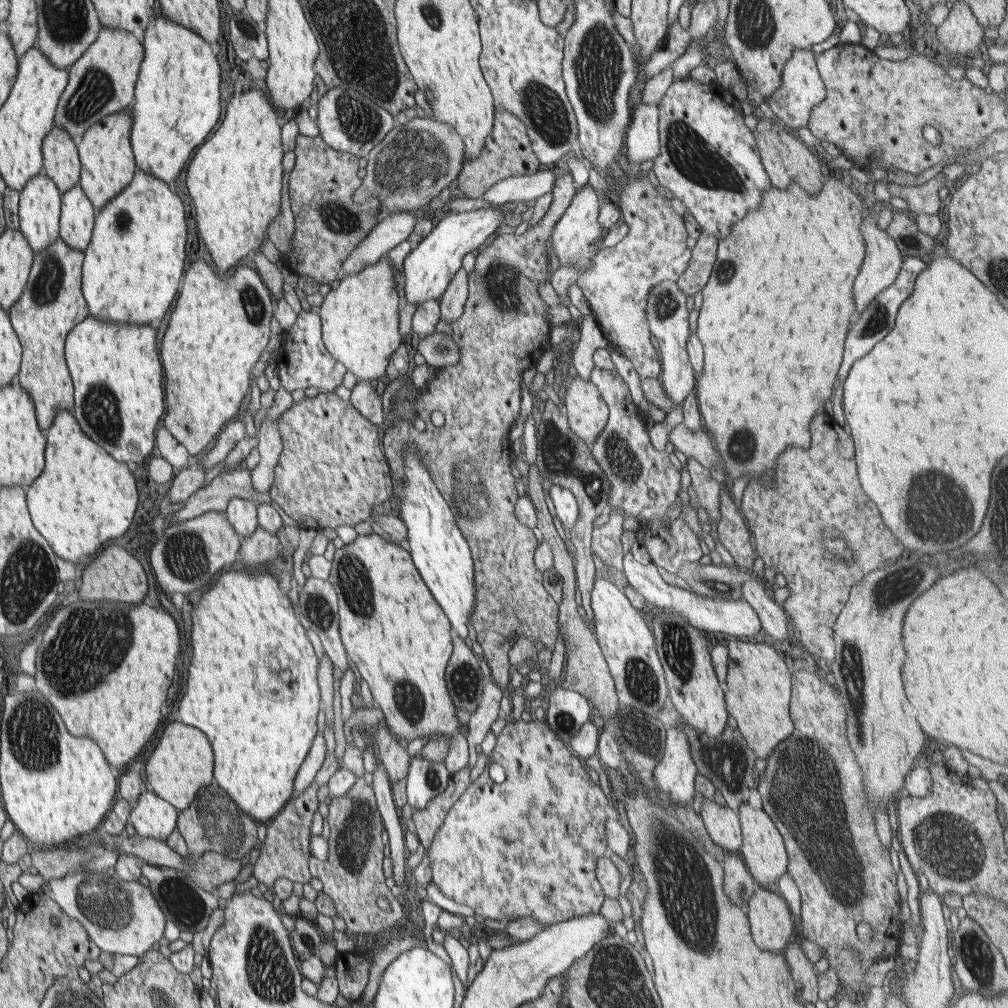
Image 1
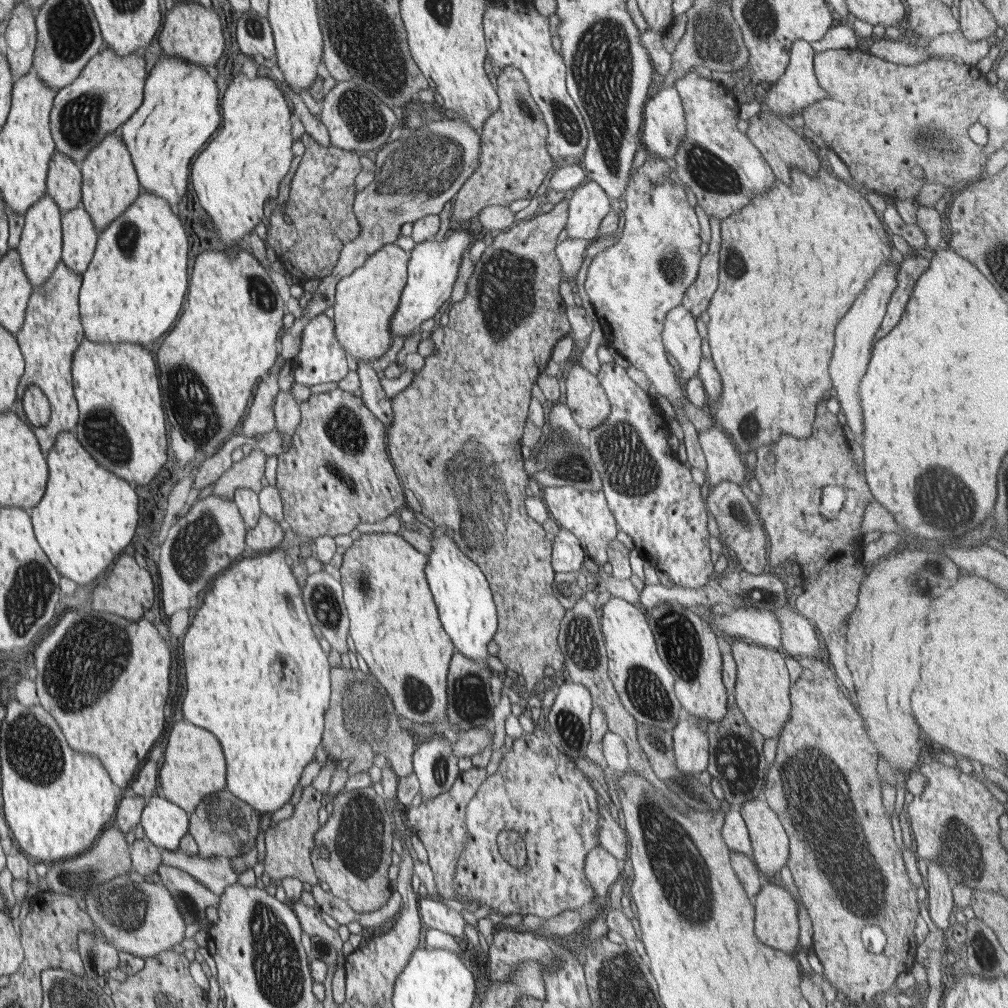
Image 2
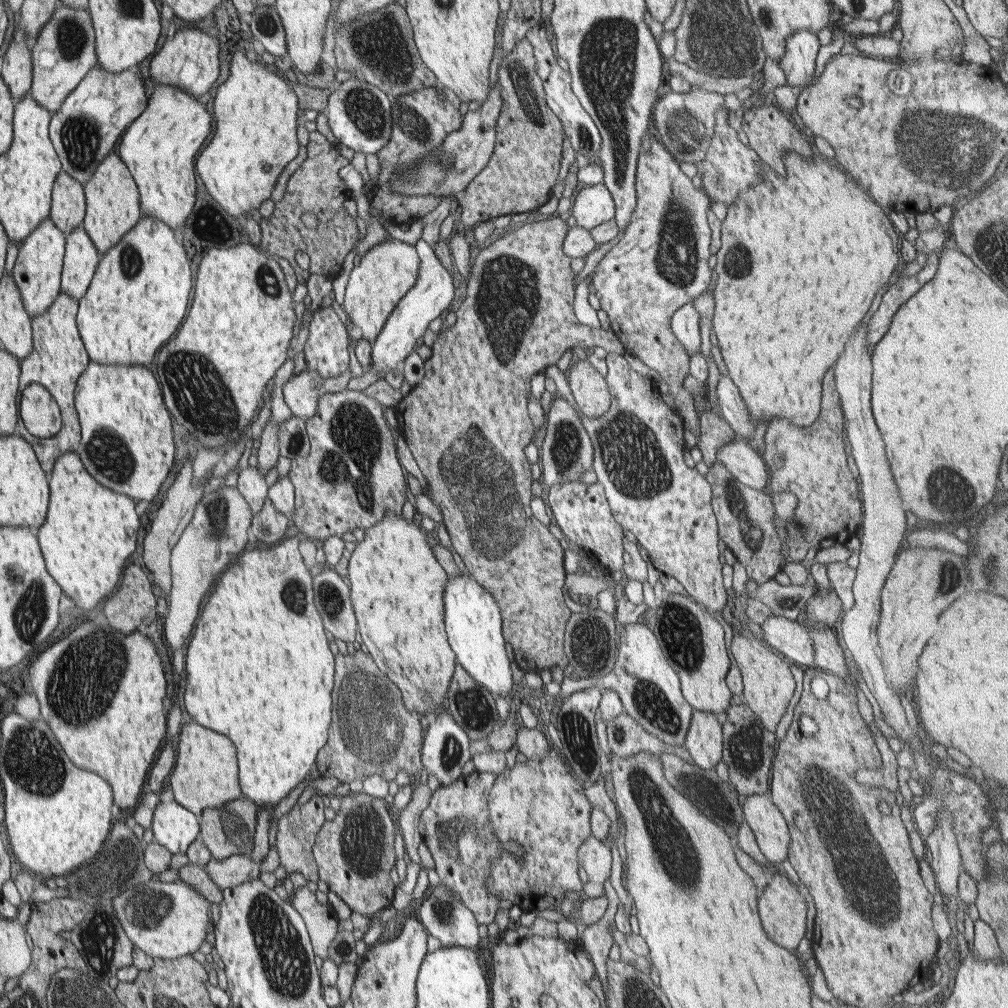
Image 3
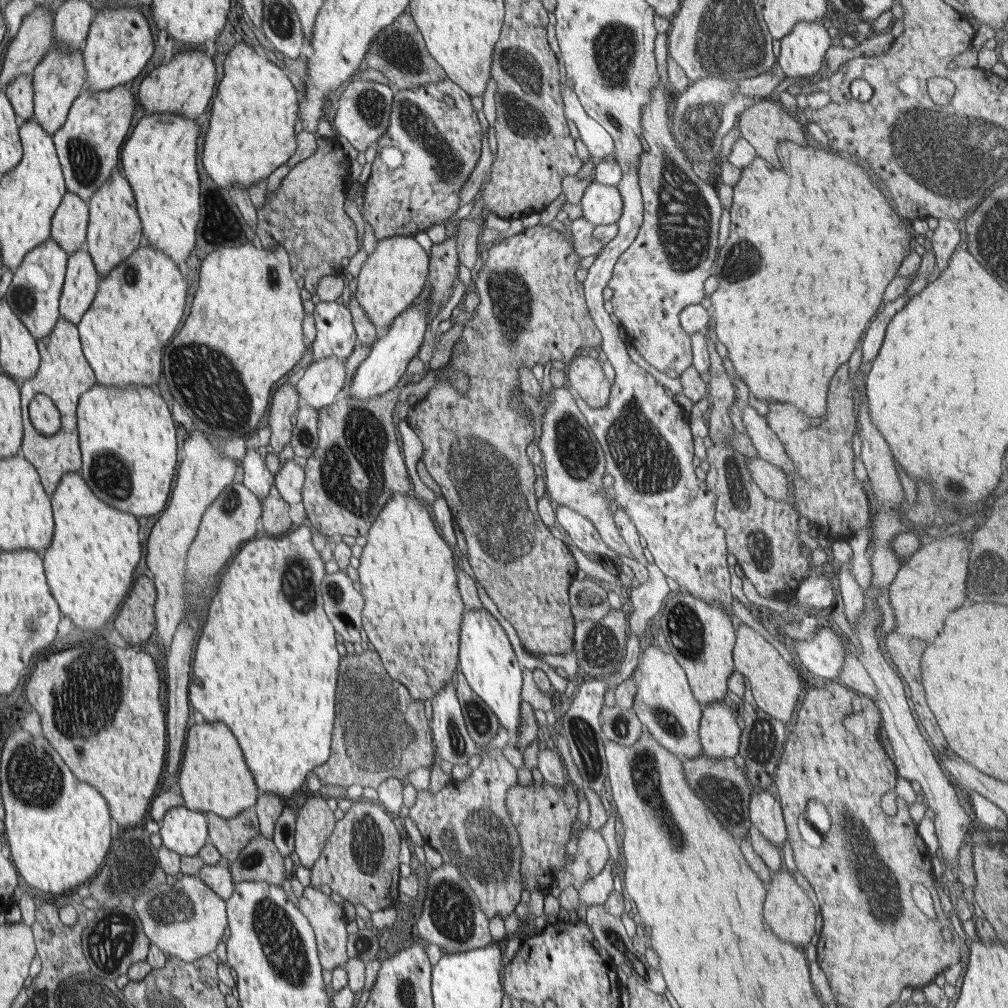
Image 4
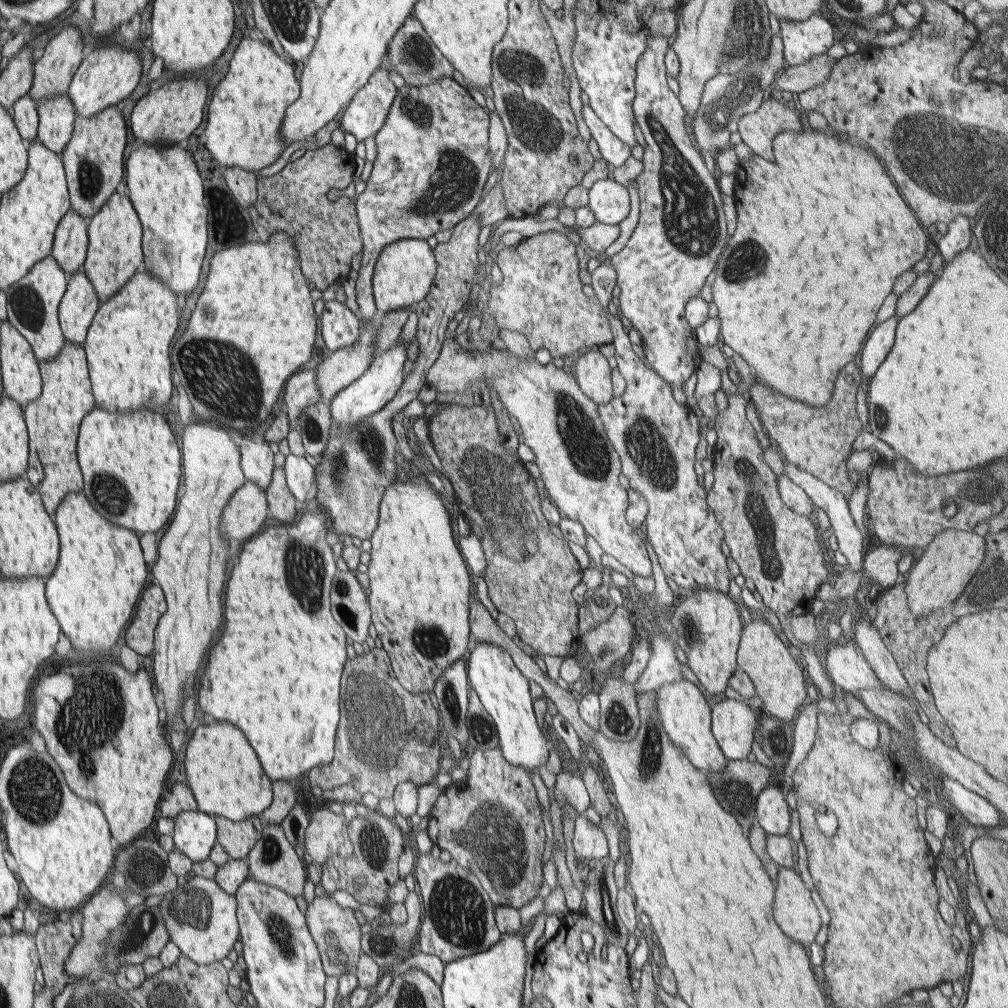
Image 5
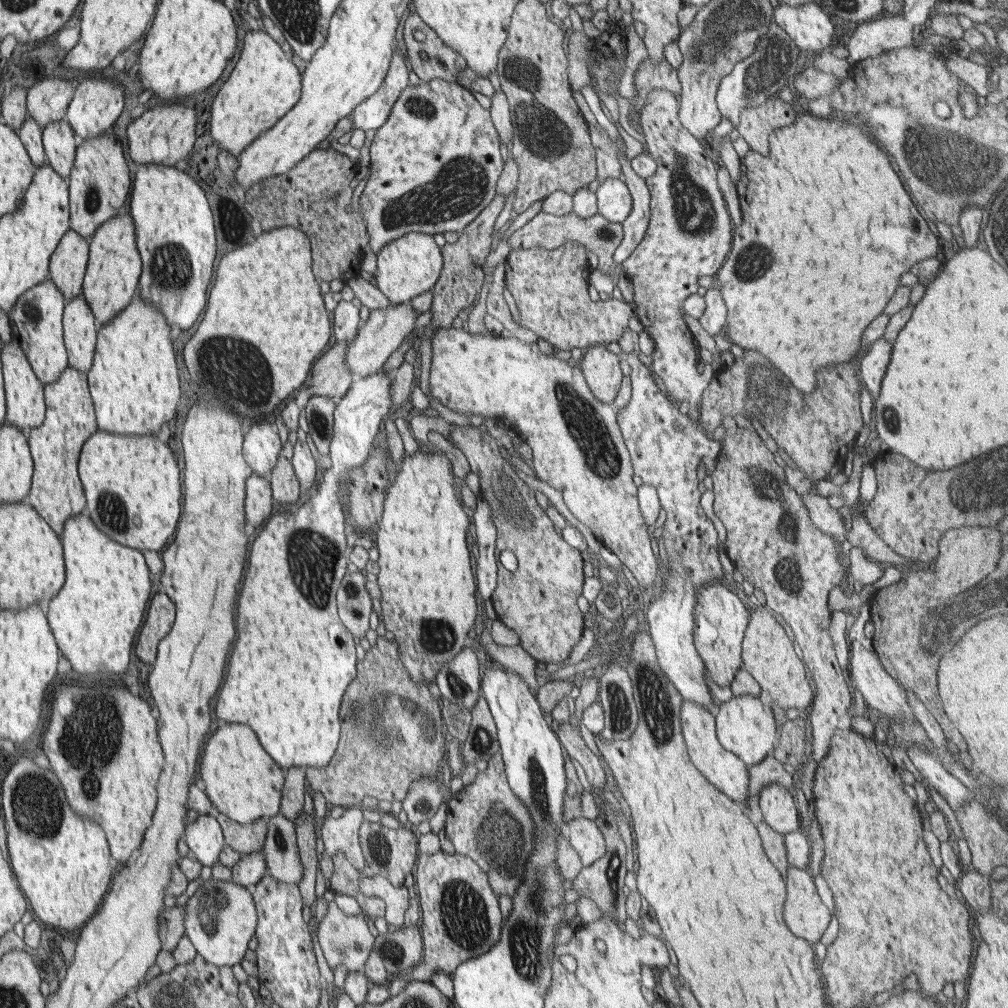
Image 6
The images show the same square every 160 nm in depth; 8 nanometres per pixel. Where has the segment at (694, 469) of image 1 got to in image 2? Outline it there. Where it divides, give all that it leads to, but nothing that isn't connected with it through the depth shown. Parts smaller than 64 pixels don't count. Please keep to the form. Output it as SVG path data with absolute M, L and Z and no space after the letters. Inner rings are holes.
M650 155L633 172L629 178L626 190L625 200L627 204L624 211L624 230L622 236L616 244L599 252L592 258L588 266L584 288L590 297L590 302L595 309L598 322L604 331L607 345L610 349L620 352L630 365L644 372L646 377L656 387L658 395L665 396L672 405L676 406L676 418L683 428L683 442L687 448L687 458L691 468L698 468L707 475L707 462L703 453L703 448L699 443L699 431L688 415L684 414L684 406L681 405L684 400L684 388L678 380L678 374L674 366L668 360L668 352L662 342L662 325L669 310L681 306L684 293L696 280L698 276L702 252L700 251L700 222L690 206L684 186L677 183L673 177L672 169L661 157Z

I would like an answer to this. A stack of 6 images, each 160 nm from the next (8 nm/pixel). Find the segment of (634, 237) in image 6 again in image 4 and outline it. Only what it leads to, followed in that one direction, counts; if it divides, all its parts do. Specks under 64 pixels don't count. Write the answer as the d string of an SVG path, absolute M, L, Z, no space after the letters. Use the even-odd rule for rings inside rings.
M565 84L560 86L560 90L565 115L578 128L579 137L586 144L590 156L596 161L611 159L615 149L613 137L584 110L575 90L570 90Z

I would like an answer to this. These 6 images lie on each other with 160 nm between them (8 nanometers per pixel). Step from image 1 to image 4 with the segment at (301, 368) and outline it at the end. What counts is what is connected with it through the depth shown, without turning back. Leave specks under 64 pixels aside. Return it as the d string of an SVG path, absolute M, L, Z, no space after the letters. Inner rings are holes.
M336 301L315 304L313 317L316 324L316 340L312 344L313 362L324 358L340 358L348 360L353 350L358 345L357 335L354 328L351 310L346 305L338 304Z

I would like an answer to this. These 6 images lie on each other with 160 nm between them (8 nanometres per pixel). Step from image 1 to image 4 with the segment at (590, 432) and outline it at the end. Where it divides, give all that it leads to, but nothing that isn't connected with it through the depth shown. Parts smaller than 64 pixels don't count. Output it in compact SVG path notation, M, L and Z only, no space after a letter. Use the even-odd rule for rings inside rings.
M578 356L568 367L566 382L570 389L594 410L606 406L612 384L604 375L602 363L590 356Z

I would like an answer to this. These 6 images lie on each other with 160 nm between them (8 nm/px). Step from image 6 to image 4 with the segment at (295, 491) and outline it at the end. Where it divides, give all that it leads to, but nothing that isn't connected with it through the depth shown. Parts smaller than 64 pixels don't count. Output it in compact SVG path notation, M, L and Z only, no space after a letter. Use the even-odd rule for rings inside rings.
M274 486L269 495L261 501L264 530L272 535L280 535L288 530L292 521L288 515L289 504L282 498L279 490Z

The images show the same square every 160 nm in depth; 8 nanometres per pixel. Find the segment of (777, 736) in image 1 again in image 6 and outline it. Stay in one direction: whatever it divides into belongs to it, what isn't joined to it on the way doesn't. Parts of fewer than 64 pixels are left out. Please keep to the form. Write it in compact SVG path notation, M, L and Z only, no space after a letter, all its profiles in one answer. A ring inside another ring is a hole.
M762 606L754 608L751 611L750 618L742 643L741 657L743 668L745 668L761 686L763 696L770 702L774 702L783 709L791 711L793 714L804 715L810 708L815 694L813 693L808 678L806 678L805 662L800 660L800 656L796 654L792 641L786 634L784 626Z

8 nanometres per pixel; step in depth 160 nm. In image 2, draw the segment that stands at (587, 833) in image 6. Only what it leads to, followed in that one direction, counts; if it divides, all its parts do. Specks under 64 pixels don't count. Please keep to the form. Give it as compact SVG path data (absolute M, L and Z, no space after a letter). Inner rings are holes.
M601 845L588 852L584 863L586 877L597 896L608 896L610 886L619 879L621 862Z

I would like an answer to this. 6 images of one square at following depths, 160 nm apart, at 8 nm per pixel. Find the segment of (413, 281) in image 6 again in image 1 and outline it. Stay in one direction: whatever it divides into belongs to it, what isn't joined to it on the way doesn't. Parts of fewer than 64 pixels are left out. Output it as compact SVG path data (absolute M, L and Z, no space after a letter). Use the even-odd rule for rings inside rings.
M384 256L357 273L342 276L324 297L321 304L322 342L330 356L340 362L358 381L379 380L386 373L390 358L405 338L399 332L400 300L395 268Z

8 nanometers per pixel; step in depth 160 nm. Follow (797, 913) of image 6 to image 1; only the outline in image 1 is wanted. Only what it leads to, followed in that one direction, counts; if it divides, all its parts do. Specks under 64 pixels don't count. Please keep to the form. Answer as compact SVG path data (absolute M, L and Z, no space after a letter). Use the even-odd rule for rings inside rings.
M759 886L748 901L751 937L760 950L783 952L796 928L788 903L780 895Z

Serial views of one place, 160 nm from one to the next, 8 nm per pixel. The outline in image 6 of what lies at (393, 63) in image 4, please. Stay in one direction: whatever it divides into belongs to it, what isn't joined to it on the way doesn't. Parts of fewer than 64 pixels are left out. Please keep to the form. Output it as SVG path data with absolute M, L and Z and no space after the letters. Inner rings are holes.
M413 10L404 22L404 42L408 49L408 66L419 76L422 82L441 78L448 82L455 82L459 72L468 63L466 59L453 48L443 43L443 40L428 26ZM421 30L426 34L426 41L416 40L414 32ZM420 52L428 54L428 61L424 61Z

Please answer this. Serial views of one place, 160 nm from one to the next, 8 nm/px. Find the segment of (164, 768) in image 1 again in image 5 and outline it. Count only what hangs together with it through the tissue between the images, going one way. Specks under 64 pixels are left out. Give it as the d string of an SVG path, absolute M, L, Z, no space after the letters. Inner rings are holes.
M216 721L212 725L200 725L186 749L185 758L187 783L194 793L198 803L198 811L210 816L222 816L230 821L246 821L256 815L261 816L270 807L274 798L273 782L265 773L262 763L248 742L245 732L235 724L226 721Z

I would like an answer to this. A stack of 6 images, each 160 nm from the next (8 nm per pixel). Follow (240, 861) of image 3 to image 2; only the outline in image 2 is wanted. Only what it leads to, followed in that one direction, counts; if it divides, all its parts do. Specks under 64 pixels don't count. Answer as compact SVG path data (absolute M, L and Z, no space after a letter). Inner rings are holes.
M164 849L162 850L162 862L188 872L202 886L219 897L228 886L234 885L238 881L239 874L234 872L232 861L225 858L224 855L217 858L206 858L199 855L186 855L178 850Z

